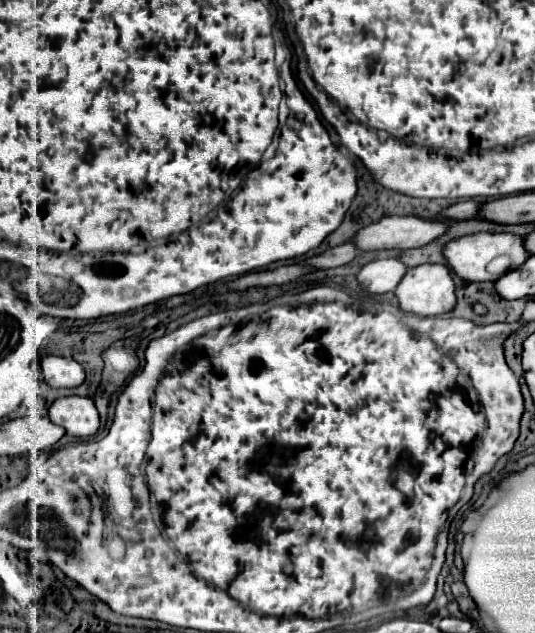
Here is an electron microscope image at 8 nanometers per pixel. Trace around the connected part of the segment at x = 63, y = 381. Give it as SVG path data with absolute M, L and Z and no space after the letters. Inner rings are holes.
M44 357L42 359L42 376L50 387L78 387L84 381L84 369L78 361L66 357Z

